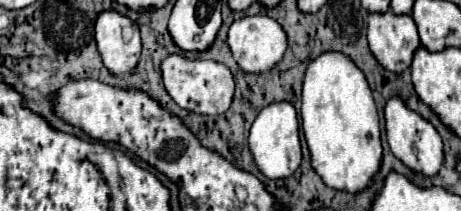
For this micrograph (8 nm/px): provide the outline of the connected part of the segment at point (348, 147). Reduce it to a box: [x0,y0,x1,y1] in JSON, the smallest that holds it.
[300,52,382,194]

